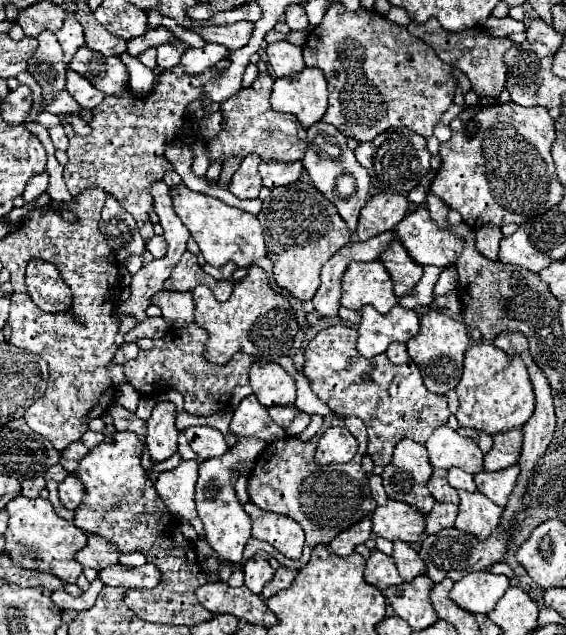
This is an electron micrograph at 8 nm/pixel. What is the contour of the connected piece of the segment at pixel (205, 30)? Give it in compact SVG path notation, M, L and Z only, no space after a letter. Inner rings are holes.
M238 21L234 25L224 25L224 27L194 27L194 31L198 31L206 43L218 43L232 51L240 49L242 45L248 45L254 31L254 23Z

